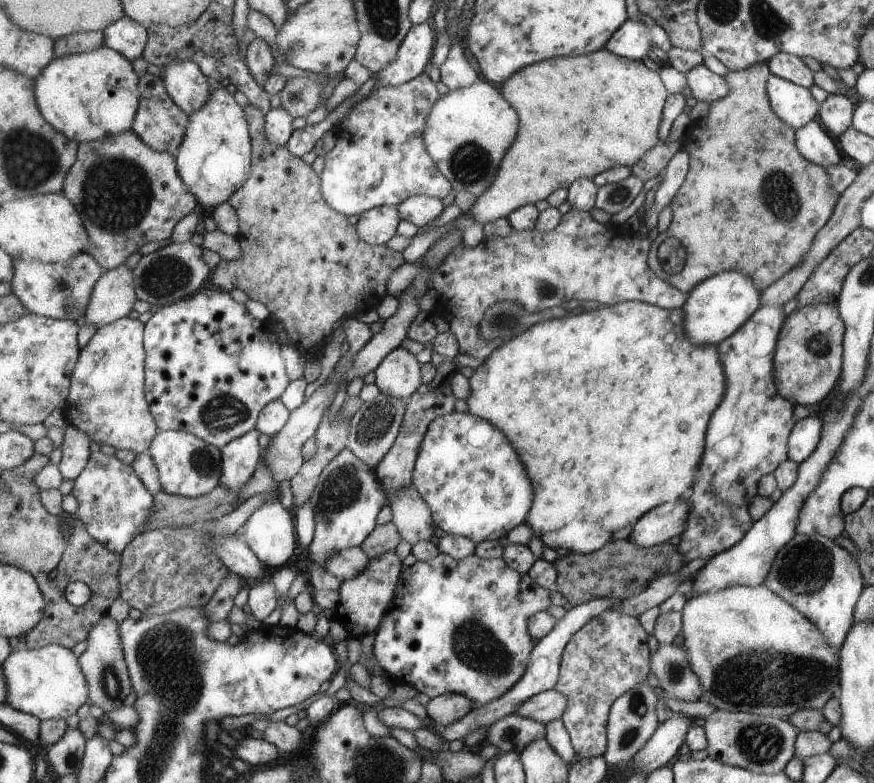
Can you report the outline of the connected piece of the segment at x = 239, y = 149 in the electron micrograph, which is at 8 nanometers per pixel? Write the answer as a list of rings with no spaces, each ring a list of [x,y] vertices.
[[[216,82],[202,110],[189,114],[189,128],[178,152],[177,170],[182,182],[198,198],[202,208],[217,208],[241,189],[250,178],[250,136],[246,113],[235,99],[234,90]]]

